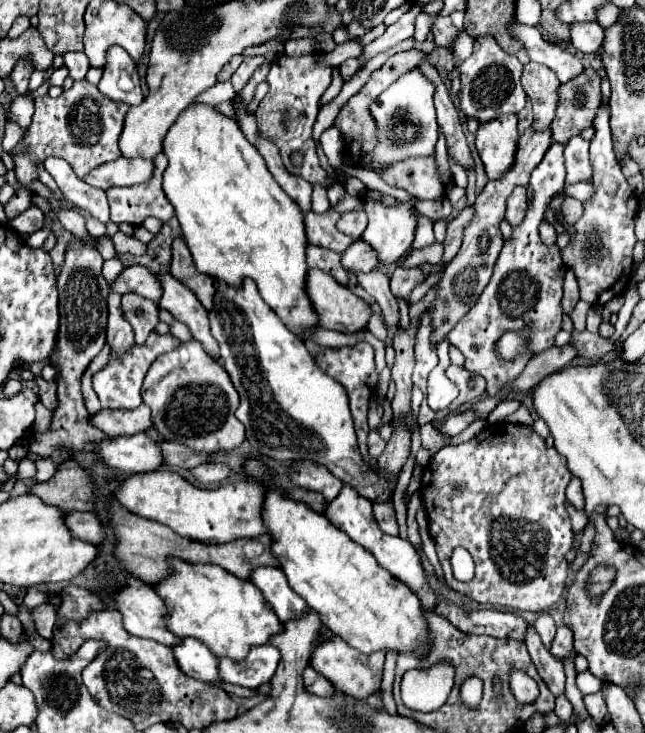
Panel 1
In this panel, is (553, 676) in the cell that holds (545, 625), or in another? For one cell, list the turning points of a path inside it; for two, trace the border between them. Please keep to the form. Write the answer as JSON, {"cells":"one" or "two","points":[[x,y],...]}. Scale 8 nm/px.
{"cells":"two","points":[[532,626],[533,629],[535,629],[535,631],[539,634],[539,637],[541,638],[541,641],[543,642],[545,649],[550,650]]}

